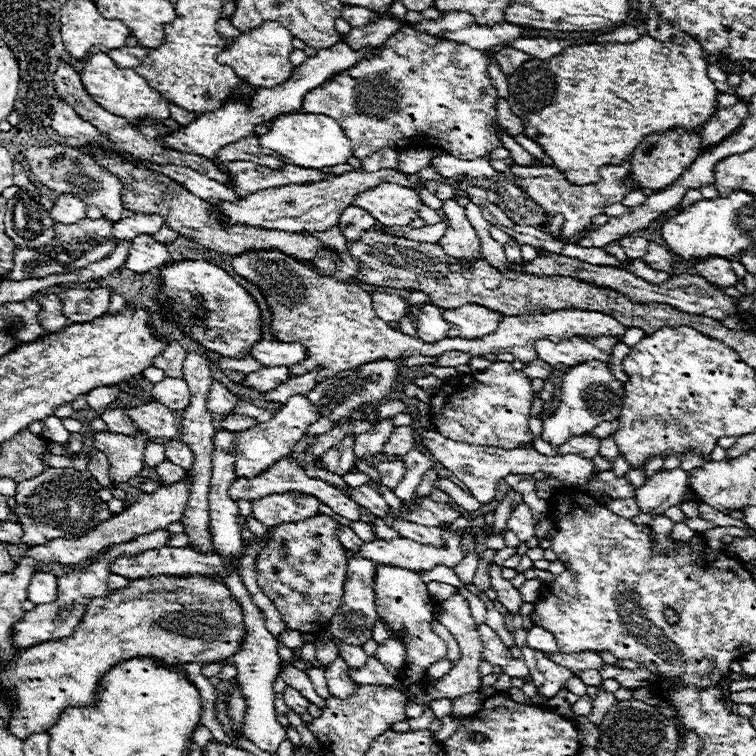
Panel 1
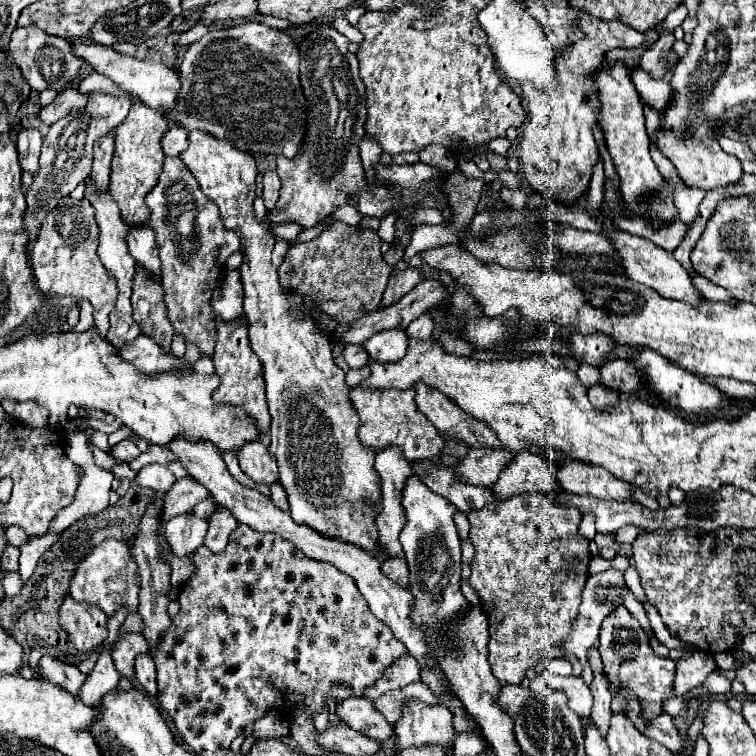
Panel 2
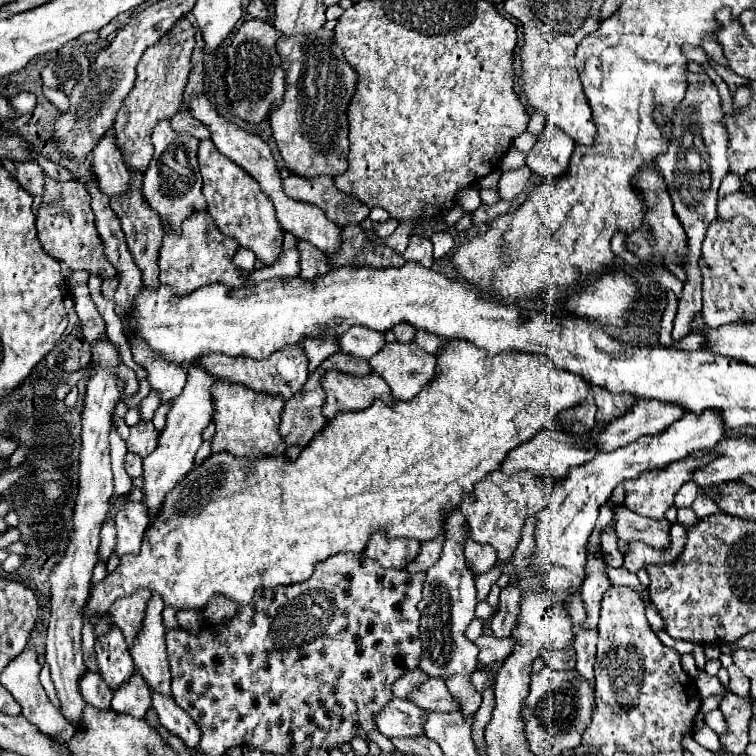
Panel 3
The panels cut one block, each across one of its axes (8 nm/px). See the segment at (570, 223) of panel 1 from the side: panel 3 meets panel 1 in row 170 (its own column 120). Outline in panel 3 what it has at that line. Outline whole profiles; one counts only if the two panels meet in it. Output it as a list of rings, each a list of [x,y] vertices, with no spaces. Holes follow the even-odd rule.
[[[142,502],[124,504],[124,508],[116,514],[114,522],[116,522],[116,546],[114,546],[116,556],[138,554],[146,526],[150,526],[150,518],[146,516],[146,508],[142,508]],[[138,590],[138,592],[134,592],[134,596],[118,600],[118,604],[114,604],[108,610],[108,614],[110,614],[108,618],[122,630],[128,646],[134,644],[134,638],[136,638],[138,630],[142,628],[148,598],[150,598],[150,590]]]

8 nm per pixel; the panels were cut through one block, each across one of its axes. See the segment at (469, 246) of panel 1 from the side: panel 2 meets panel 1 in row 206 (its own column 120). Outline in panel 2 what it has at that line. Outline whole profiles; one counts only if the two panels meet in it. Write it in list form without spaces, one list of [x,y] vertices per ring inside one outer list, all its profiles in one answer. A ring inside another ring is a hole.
[[[122,440],[122,442],[118,442],[118,444],[112,448],[110,456],[112,456],[116,462],[126,462],[126,464],[130,464],[132,460],[136,460],[136,458],[140,456],[140,450],[134,446],[134,442]]]

